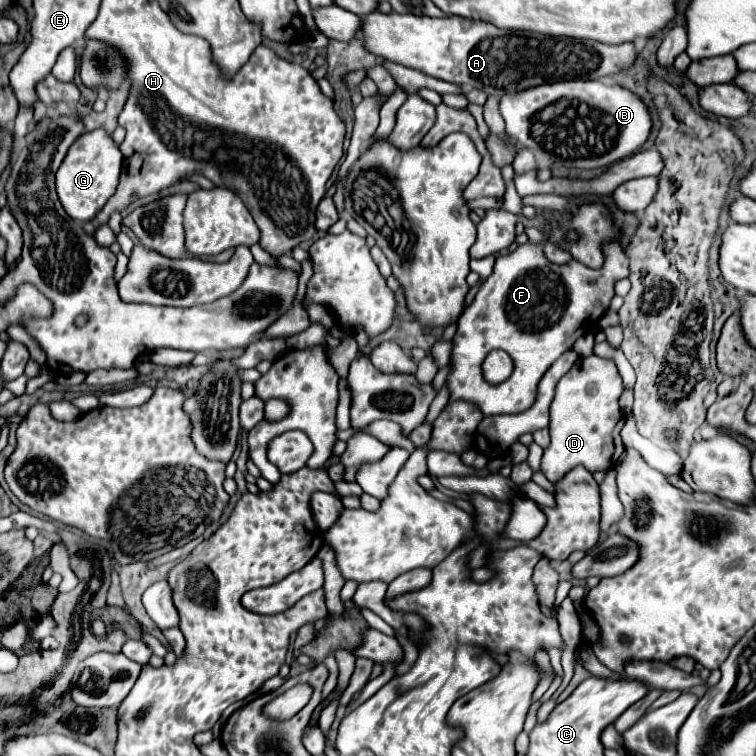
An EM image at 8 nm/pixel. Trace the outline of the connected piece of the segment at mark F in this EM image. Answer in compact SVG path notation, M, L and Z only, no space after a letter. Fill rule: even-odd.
M549 222L543 230L543 240L539 244L527 242L513 250L507 256L497 256L493 274L481 284L479 292L475 294L475 300L463 310L463 314L457 320L457 332L453 338L453 350L451 350L451 370L447 376L447 390L449 400L465 400L475 404L483 416L495 416L495 414L519 414L525 412L537 396L537 384L543 378L543 374L549 370L549 366L567 350L573 348L575 340L583 336L589 330L589 324L607 312L611 298L613 298L613 284L621 278L629 276L629 260L625 256L625 250L621 242L605 242L603 244L603 266L593 270L579 260L569 260L567 264L553 264L545 258L543 246L549 238L549 232L559 226L557 222ZM491 350L505 350L513 360L513 374L501 382L501 384L489 384L483 378L481 364L487 358Z

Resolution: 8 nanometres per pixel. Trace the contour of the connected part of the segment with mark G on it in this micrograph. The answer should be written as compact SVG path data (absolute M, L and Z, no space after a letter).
M93 130L79 136L67 152L61 168L57 170L57 194L65 212L79 222L95 218L105 202L115 194L121 176L123 154L105 130Z

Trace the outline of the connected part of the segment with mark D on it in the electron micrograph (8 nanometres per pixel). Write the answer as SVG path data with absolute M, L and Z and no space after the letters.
M580 358L559 380L551 404L551 444L541 460L541 470L549 482L559 482L569 470L579 464L589 472L599 472L615 466L625 450L619 436L625 424L625 416L619 406L621 394L621 376L615 362L609 358Z

